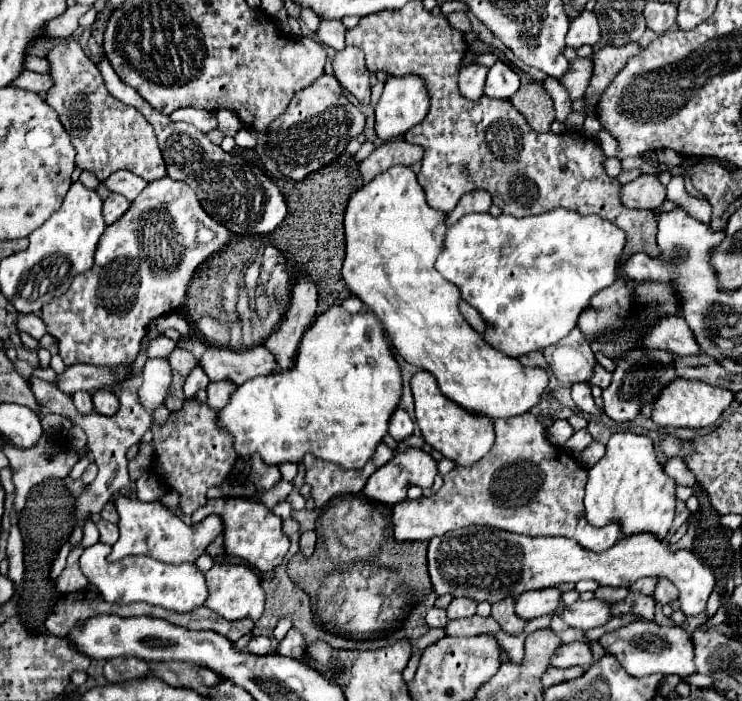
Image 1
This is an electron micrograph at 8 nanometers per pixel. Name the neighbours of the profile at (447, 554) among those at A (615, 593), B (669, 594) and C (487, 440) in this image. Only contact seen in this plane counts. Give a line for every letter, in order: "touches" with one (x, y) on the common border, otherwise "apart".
A: touches (615, 586)
B: touches (672, 583)
C: apart

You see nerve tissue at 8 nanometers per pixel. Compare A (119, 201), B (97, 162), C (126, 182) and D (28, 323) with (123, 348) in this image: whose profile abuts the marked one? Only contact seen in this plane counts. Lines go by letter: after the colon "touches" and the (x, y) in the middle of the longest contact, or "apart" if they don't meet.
A: touches (120, 216)
B: touches (157, 179)
C: touches (140, 192)
D: touches (45, 324)

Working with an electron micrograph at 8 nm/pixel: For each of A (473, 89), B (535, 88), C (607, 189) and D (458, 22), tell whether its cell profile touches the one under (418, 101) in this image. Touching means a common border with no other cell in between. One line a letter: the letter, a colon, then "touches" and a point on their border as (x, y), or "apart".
A: apart
B: apart
C: touches (426, 93)
D: apart

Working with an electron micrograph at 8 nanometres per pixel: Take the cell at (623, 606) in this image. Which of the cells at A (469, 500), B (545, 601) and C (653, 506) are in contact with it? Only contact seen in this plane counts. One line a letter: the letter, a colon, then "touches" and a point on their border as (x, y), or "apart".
A: apart
B: apart
C: apart

